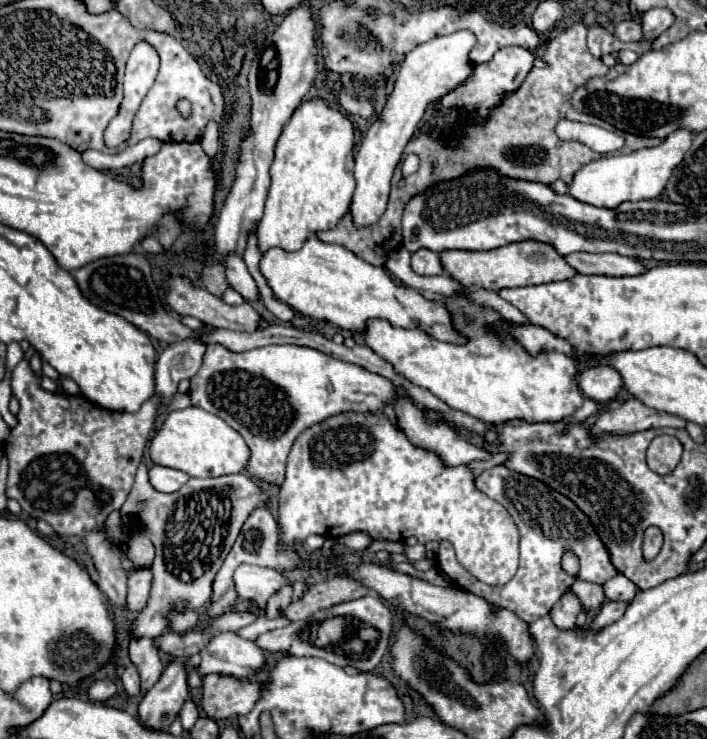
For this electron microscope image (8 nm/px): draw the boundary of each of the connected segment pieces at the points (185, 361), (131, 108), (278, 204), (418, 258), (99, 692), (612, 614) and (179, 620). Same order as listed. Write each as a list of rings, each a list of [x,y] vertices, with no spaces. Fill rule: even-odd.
[[[189,337],[183,341],[171,343],[159,355],[157,371],[155,371],[155,393],[159,397],[161,409],[165,409],[165,405],[177,393],[179,381],[189,379],[199,371],[205,351],[207,351],[207,343],[203,343],[201,339]]]
[[[137,43],[131,51],[125,71],[125,87],[123,87],[123,103],[119,107],[117,117],[133,117],[137,113],[143,95],[155,81],[159,69],[159,55],[149,43]]]
[[[313,99],[301,103],[291,115],[289,123],[275,147],[275,159],[271,165],[271,187],[265,203],[265,215],[257,225],[257,247],[261,253],[281,247],[287,253],[299,251],[309,235],[333,229],[339,219],[349,211],[351,195],[355,191],[353,179],[353,125],[339,111],[329,109],[325,101]]]
[[[419,249],[411,255],[411,269],[417,275],[443,275],[439,253],[429,251],[429,249]]]
[[[97,681],[89,689],[89,699],[91,701],[107,701],[109,697],[115,695],[115,691],[117,691],[117,685],[113,681]]]
[[[605,601],[603,605],[601,605],[601,609],[597,611],[597,615],[593,617],[593,621],[591,621],[591,625],[589,625],[589,629],[591,631],[601,631],[603,627],[607,627],[607,625],[611,625],[611,623],[615,623],[615,621],[619,621],[621,617],[623,617],[623,613],[625,613],[625,603],[617,603],[617,601]]]
[[[185,609],[185,611],[175,611],[175,613],[171,613],[169,615],[169,619],[171,619],[171,631],[177,631],[177,633],[185,633],[185,631],[193,631],[193,629],[197,629],[197,625],[199,625],[199,615],[195,613],[195,611],[191,611],[191,609]]]

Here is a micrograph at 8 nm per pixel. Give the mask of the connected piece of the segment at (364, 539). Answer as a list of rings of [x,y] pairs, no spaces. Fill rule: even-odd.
[[[363,532],[351,533],[339,538],[340,543],[344,544],[346,547],[355,552],[365,550],[370,544],[370,541],[370,536]]]

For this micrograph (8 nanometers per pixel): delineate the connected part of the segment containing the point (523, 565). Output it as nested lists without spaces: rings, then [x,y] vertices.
[[[499,465],[499,467],[491,467],[491,469],[483,471],[477,477],[475,487],[479,491],[483,491],[487,497],[491,497],[493,501],[501,503],[509,511],[509,515],[515,519],[519,533],[521,533],[519,569],[517,569],[515,577],[501,587],[481,583],[479,579],[475,579],[469,571],[465,571],[459,565],[459,561],[455,559],[455,551],[453,551],[451,543],[441,541],[439,543],[439,555],[437,555],[437,567],[441,573],[445,573],[451,579],[453,585],[467,589],[467,591],[487,599],[489,603],[511,609],[523,621],[533,623],[535,619],[547,615],[551,611],[551,607],[561,599],[561,595],[575,581],[575,577],[567,575],[561,567],[561,559],[563,559],[565,551],[575,553],[575,557],[579,559],[581,567],[579,567],[577,579],[603,585],[605,581],[613,579],[619,573],[617,567],[611,563],[609,549],[599,539],[591,519],[569,497],[547,487],[543,481],[537,481],[533,477],[511,471],[505,465]]]

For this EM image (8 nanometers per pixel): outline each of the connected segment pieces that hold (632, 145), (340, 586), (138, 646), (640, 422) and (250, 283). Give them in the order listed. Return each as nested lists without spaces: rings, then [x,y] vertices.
[[[625,133],[625,147],[619,151],[623,155],[627,153],[633,153],[633,151],[639,151],[639,149],[647,149],[647,147],[655,147],[659,145],[661,141],[659,139],[651,139],[651,137],[639,137],[639,135],[631,135],[631,133]]]
[[[333,577],[333,579],[311,585],[301,601],[291,603],[287,607],[285,617],[289,617],[291,621],[305,621],[321,609],[329,609],[345,601],[361,599],[365,595],[369,595],[369,591],[363,585],[355,583],[353,579]]]
[[[133,637],[129,645],[129,657],[141,675],[141,691],[153,687],[163,671],[163,663],[159,659],[159,649],[149,637]]]
[[[627,399],[621,409],[603,413],[591,427],[591,435],[595,439],[601,439],[605,433],[631,435],[637,431],[653,429],[653,427],[685,427],[685,421],[675,415],[649,409],[637,399]]]
[[[229,255],[225,259],[225,267],[227,267],[227,281],[229,285],[239,291],[247,301],[257,301],[259,299],[259,291],[255,285],[255,279],[251,277],[251,273],[247,271],[245,261],[239,255]]]

